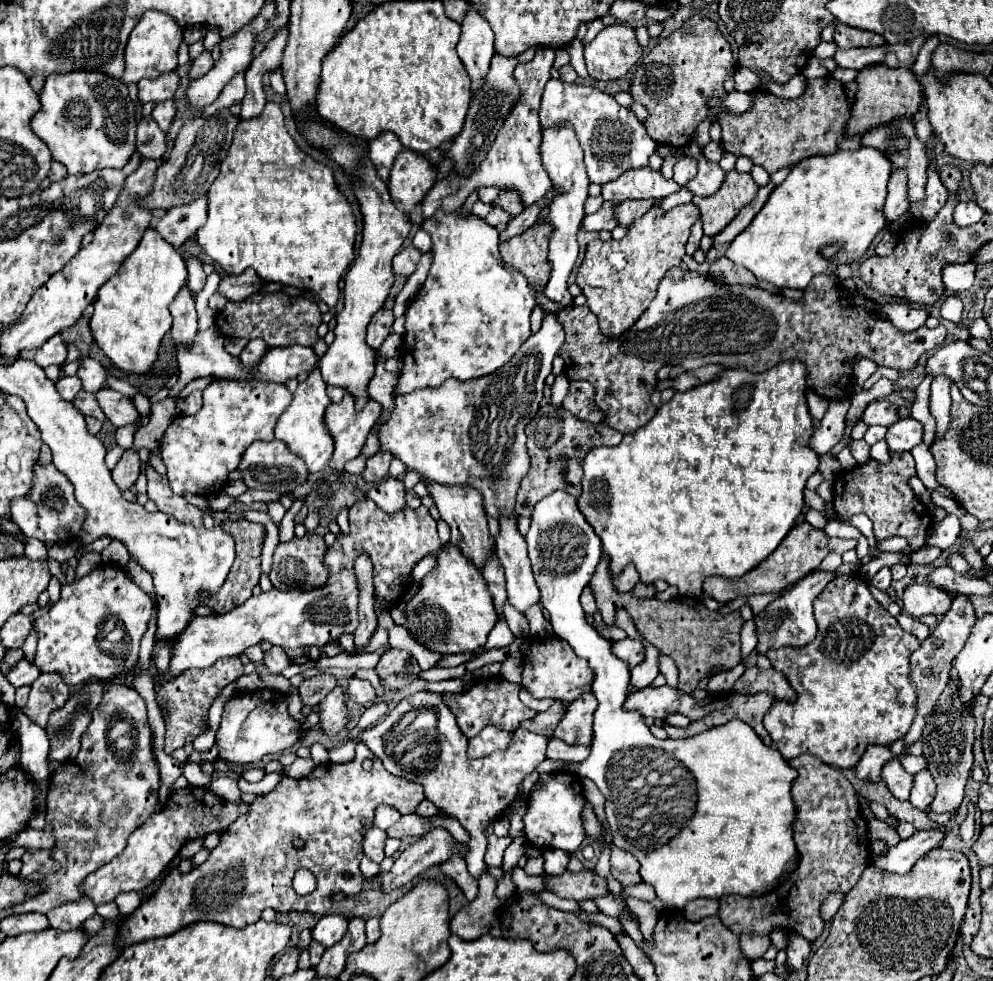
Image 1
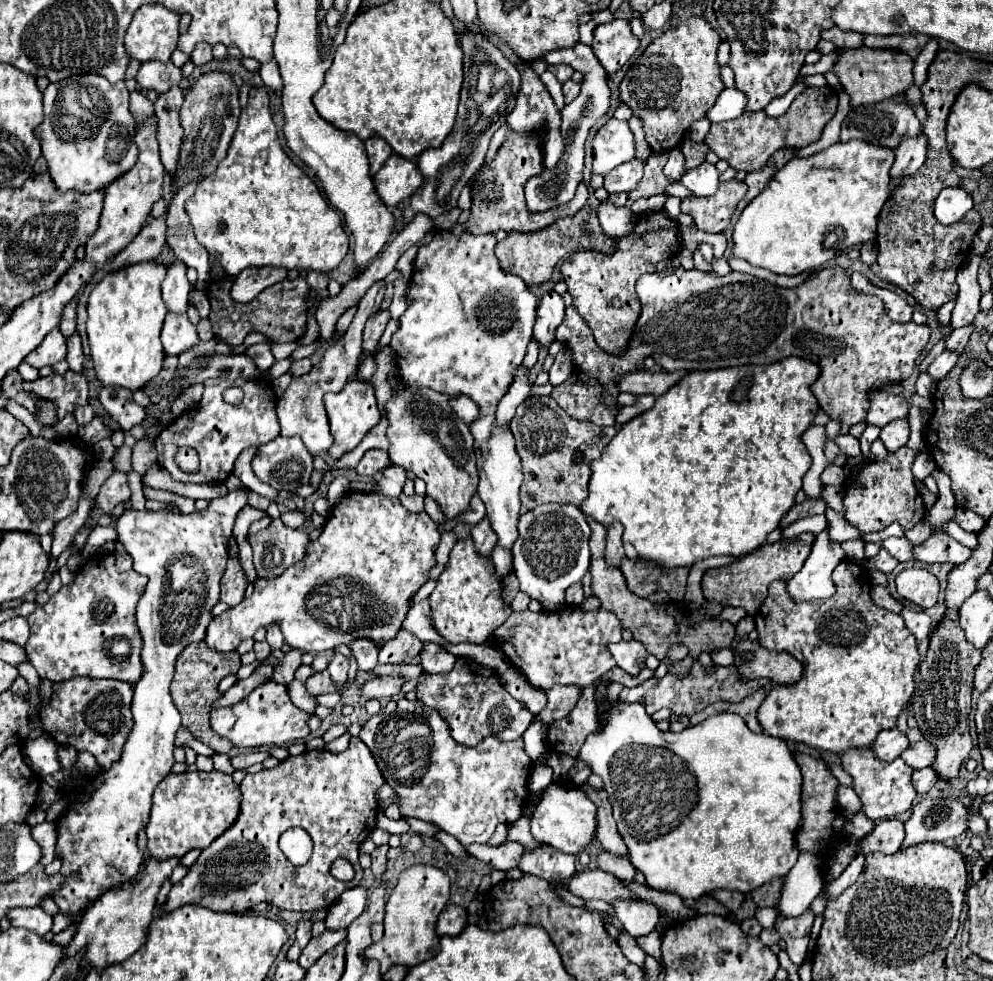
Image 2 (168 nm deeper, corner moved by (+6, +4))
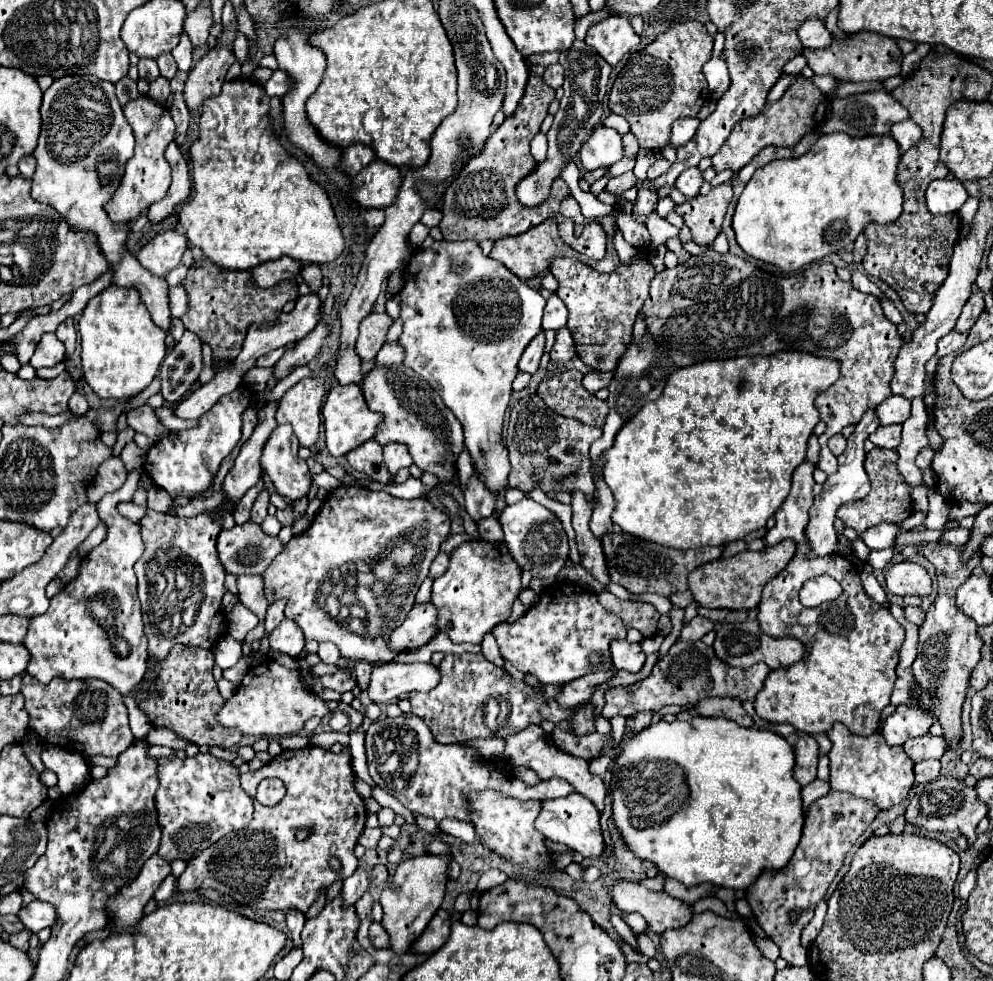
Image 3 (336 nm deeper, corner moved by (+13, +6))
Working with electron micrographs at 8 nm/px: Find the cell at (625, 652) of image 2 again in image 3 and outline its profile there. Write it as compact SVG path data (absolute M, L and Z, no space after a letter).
M615 640L611 642L611 654L613 654L613 666L617 670L627 672L639 672L645 664L645 654L639 644L629 644L627 640Z

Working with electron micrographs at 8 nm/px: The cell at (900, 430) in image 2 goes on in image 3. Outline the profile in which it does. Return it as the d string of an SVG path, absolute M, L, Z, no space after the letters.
M893 424L893 426L879 426L871 436L869 440L879 446L879 448L889 448L889 450L895 450L901 442L901 426L899 424Z

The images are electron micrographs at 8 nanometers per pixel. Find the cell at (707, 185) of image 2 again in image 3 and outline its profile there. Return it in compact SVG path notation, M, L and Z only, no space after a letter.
M689 168L689 170L685 170L685 172L677 178L675 186L677 186L677 190L683 192L687 198L695 198L703 182L705 182L705 180L703 180L701 170L699 170L699 168Z

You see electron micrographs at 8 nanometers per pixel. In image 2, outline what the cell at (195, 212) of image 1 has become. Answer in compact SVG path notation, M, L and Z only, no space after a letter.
M162 214L160 218L154 218L150 224L146 224L140 230L140 234L134 238L134 242L130 242L130 246L126 246L126 250L122 250L122 254L116 254L112 258L108 268L118 270L120 266L156 258L162 252L162 248L166 246L166 230L168 230L166 214Z

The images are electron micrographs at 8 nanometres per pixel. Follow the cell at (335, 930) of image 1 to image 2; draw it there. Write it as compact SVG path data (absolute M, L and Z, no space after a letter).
M356 886L354 890L346 890L338 902L334 902L328 908L328 914L324 918L328 930L344 930L348 928L364 910L366 906L366 890Z

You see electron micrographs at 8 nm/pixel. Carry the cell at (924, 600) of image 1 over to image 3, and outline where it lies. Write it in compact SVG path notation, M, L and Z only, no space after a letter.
M913 562L893 564L885 574L885 584L897 596L927 596L931 592L931 576L923 566Z

